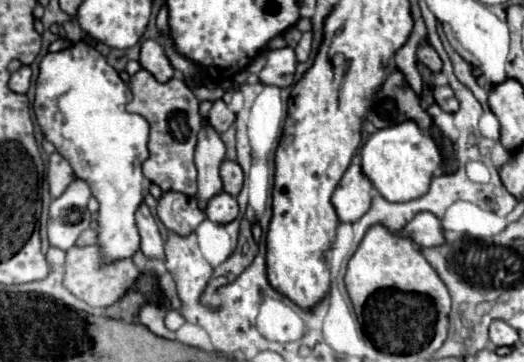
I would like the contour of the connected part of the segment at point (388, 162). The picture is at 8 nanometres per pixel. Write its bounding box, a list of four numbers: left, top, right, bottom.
[359,120,441,202]

